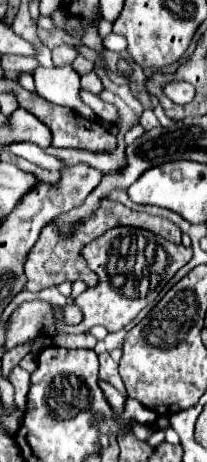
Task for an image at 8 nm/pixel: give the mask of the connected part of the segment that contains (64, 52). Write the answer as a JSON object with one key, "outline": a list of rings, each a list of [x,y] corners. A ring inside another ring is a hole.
{"outline":[[[61,45],[53,49],[53,63],[55,67],[63,67],[63,65],[71,65],[73,59],[77,57],[77,51],[69,45]]]}

